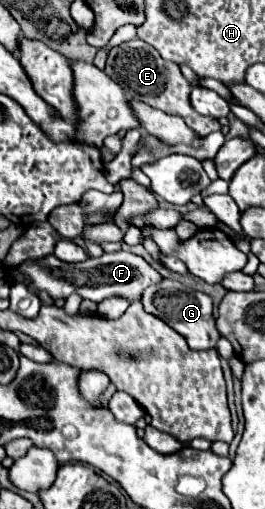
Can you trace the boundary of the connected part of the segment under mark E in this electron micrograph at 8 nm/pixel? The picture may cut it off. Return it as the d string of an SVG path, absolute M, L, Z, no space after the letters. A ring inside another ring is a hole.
M133 39L133 41L127 41L115 49L109 51L107 55L107 67L105 67L105 73L121 85L121 89L125 91L127 97L135 97L155 109L161 109L165 113L175 113L175 115L181 115L185 119L185 123L189 125L189 129L195 131L195 135L201 135L201 137L207 137L209 133L213 131L221 131L221 123L219 119L215 117L205 117L205 115L199 115L191 103L189 103L189 91L191 91L191 85L189 81L181 75L179 71L179 65L177 63L169 63L169 61L163 61L161 55L149 47L145 41L141 39Z

